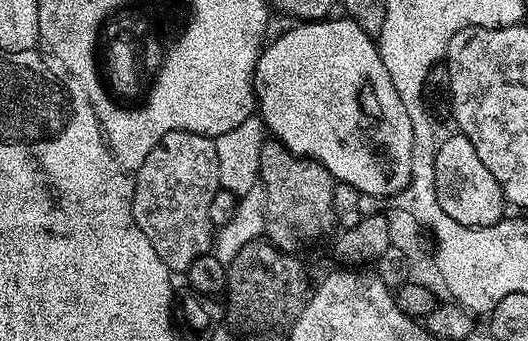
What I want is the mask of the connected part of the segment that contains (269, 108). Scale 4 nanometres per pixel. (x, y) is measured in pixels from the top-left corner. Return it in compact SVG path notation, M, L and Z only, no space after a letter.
M347 16L335 18L297 23L263 47L254 71L260 118L265 129L291 153L322 164L335 181L352 185L367 197L401 195L414 157L412 122L371 33Z

